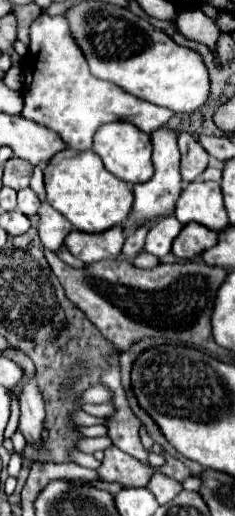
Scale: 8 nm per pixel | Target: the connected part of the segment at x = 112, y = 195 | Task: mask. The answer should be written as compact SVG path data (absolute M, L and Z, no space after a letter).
M62 150L44 166L46 200L70 220L80 232L104 232L116 224L124 224L132 210L132 186L110 174L102 160L92 152Z

